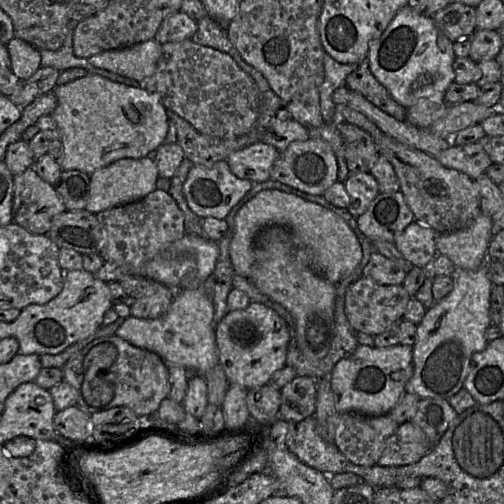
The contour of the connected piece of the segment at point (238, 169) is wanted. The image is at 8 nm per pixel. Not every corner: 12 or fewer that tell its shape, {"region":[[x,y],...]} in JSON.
{"region":[[258,141],[234,151],[226,161],[236,177],[270,179],[279,155]]}

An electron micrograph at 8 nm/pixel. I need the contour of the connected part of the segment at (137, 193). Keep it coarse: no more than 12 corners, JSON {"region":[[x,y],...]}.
{"region":[[123,158],[90,175],[85,210],[132,203],[156,188],[153,160]]}

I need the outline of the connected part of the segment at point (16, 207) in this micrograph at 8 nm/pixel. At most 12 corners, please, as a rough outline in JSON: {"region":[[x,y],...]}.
{"region":[[34,167],[13,180],[13,222],[47,235],[66,211]]}

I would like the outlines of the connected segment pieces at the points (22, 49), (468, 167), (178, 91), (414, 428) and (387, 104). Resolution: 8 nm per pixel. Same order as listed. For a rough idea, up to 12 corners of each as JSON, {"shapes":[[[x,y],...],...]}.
{"shapes":[[[13,37],[12,72],[30,78],[41,67],[39,49]],[[482,143],[450,145],[436,157],[477,179],[492,160]],[[192,39],[162,44],[139,83],[200,133],[249,131],[254,80]],[[399,424],[377,465],[405,466],[429,452],[424,432]],[[362,61],[345,87],[398,121],[407,109],[398,104]]]}

